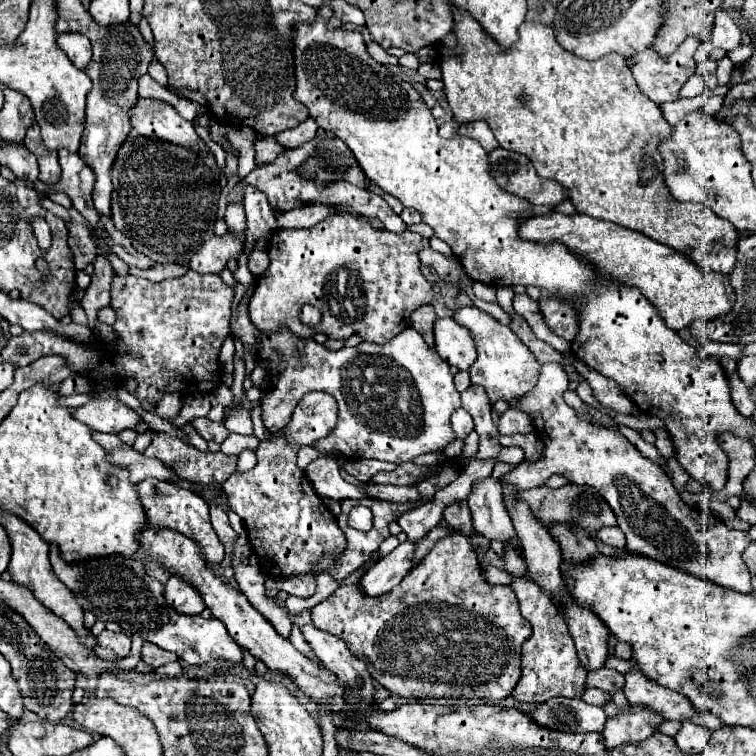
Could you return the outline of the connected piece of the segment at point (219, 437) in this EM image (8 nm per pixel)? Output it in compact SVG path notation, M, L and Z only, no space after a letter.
M194 418L192 422L192 428L206 440L216 440L216 442L222 442L226 436L228 436L228 430L224 424L220 422L212 422L208 418Z

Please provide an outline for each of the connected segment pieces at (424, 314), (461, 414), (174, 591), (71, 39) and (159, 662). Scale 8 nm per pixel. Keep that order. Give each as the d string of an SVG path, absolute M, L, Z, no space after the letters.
M422 304L414 314L412 314L412 326L424 336L428 346L434 346L434 334L432 334L432 324L436 320L432 304Z
M458 408L454 414L452 414L452 428L456 432L456 438L466 438L468 432L474 428L472 424L472 416L464 410L464 408Z
M170 576L170 580L166 582L166 602L176 612L190 614L190 616L200 614L206 608L200 592L180 576Z
M60 34L58 36L58 46L66 52L66 56L80 68L80 70L86 70L86 64L90 62L92 58L92 46L90 46L90 40L82 34Z
M144 644L144 646L142 646L142 660L144 660L150 668L158 668L158 666L164 666L164 664L168 664L168 662L178 662L180 658L174 656L174 652L168 652L168 650L158 648L156 644Z

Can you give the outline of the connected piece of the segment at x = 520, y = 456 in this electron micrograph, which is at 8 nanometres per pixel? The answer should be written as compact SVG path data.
M510 446L510 448L504 448L504 450L502 450L500 462L508 462L508 464L520 464L522 460L524 460L524 452L522 452L522 448Z

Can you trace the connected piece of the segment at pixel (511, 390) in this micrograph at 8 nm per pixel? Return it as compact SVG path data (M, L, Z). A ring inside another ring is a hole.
M462 306L454 312L454 320L470 330L472 340L476 344L478 358L470 366L472 386L482 386L488 394L490 404L500 400L510 402L512 398L524 396L530 388L534 388L534 380L538 380L538 360L534 354L522 344L522 340L510 330L510 326L500 324L496 318L486 314L476 306Z

